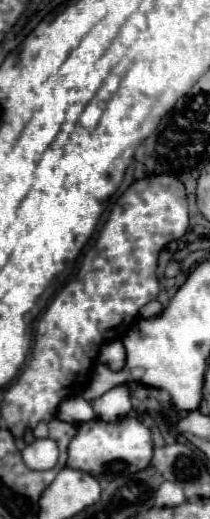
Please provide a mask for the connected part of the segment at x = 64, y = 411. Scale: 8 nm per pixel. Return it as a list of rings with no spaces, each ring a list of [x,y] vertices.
[[[77,396],[77,398],[67,398],[61,402],[57,418],[63,422],[69,422],[69,424],[79,424],[85,420],[93,420],[95,412],[93,412],[91,404],[87,404],[81,396]]]

